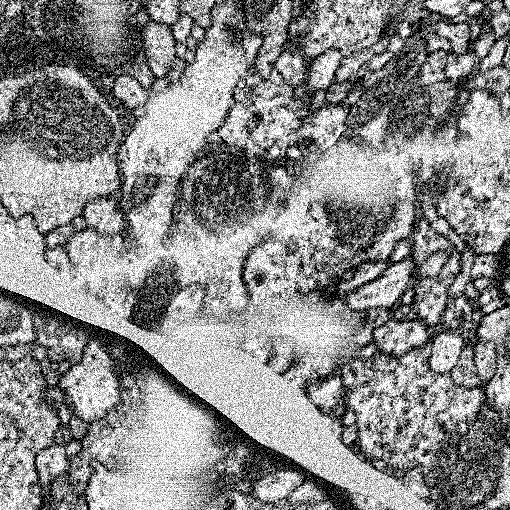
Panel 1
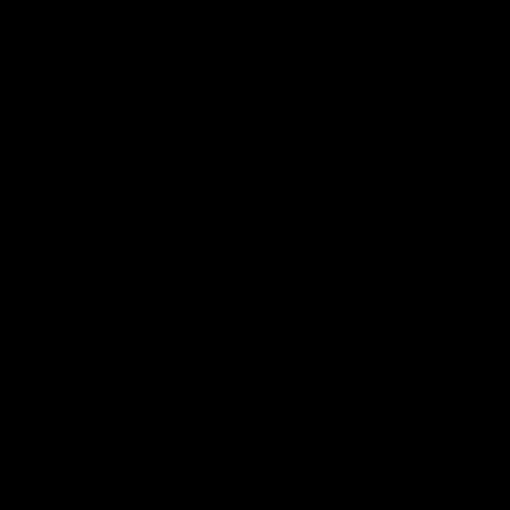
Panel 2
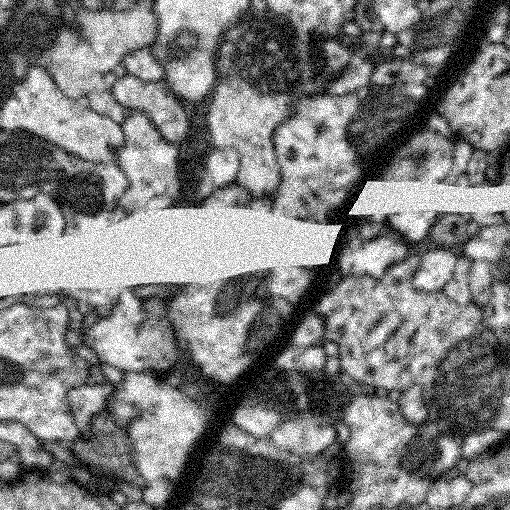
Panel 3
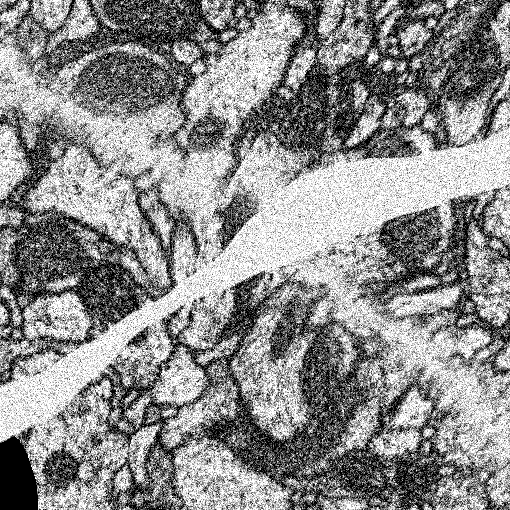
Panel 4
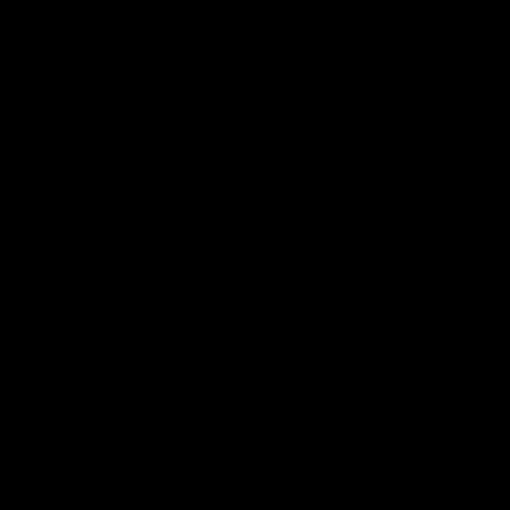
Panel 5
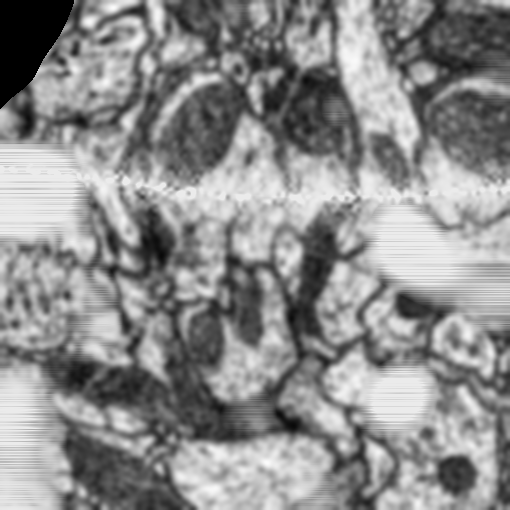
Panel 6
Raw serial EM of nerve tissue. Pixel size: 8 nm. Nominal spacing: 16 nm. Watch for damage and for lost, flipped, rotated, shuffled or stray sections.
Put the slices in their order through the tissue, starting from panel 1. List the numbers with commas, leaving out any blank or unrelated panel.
1, 3, 6, 4

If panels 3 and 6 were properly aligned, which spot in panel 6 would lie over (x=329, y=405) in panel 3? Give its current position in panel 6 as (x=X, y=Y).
(x=62, y=377)

